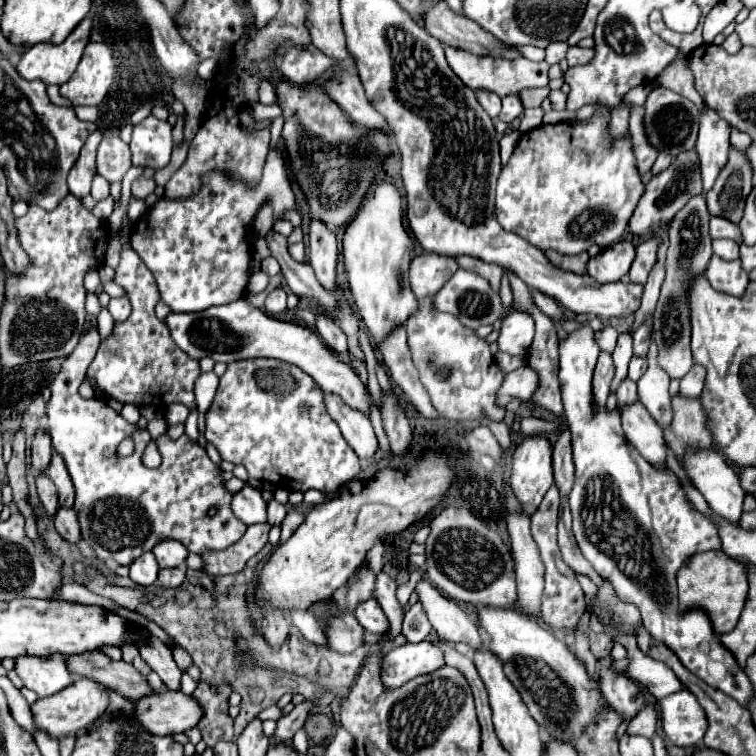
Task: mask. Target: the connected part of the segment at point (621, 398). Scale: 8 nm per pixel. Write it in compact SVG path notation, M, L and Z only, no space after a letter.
M625 379L619 385L619 389L617 389L617 411L621 407L625 407L625 405L635 403L635 401L639 401L639 397L637 397L637 383L633 383L631 379Z

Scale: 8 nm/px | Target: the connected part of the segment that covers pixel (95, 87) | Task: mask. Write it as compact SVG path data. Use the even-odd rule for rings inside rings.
M87 43L73 77L61 85L61 95L77 105L99 105L115 77L111 49L105 43Z

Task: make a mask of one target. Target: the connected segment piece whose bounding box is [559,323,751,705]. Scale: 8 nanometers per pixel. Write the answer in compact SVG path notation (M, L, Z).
M587 323L559 339L563 417L573 437L573 461L577 467L569 505L579 549L593 569L613 585L621 601L639 607L647 631L669 645L691 673L747 705L751 681L719 643L713 627L705 621L705 613L677 613L675 573L679 565L695 553L721 549L719 533L689 503L675 473L653 467L627 441L621 429L621 415L593 405L591 377L599 353L601 349Z

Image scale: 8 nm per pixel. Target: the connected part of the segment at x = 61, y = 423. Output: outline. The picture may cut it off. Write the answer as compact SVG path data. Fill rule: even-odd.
M91 329L81 337L61 371L55 375L51 399L47 403L53 449L65 459L75 485L73 509L81 523L83 541L95 551L97 559L113 559L119 565L131 565L139 555L151 551L165 539L175 539L197 555L203 555L205 551L223 551L237 543L247 531L247 525L233 515L233 493L227 491L221 469L207 457L197 441L191 441L187 435L181 435L179 439L161 435L157 445L163 463L157 469L147 469L141 463L143 449L151 439L147 429L139 429L125 421L123 415L113 411L103 399L85 399L79 395L79 385L97 353L99 341L97 329ZM127 437L135 441L135 451L133 455L119 459L115 457L117 445ZM213 505L217 507L217 513L209 517L207 511Z

